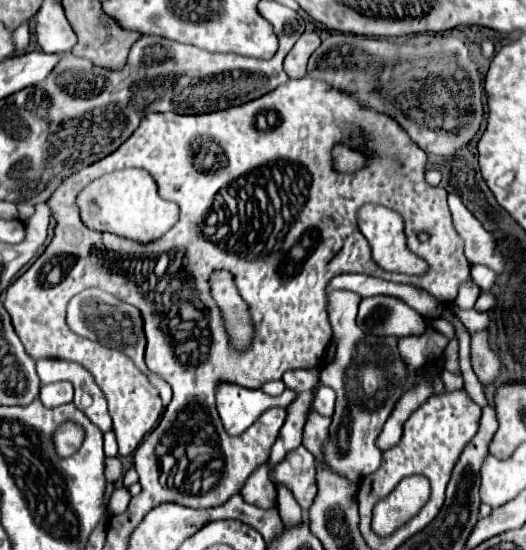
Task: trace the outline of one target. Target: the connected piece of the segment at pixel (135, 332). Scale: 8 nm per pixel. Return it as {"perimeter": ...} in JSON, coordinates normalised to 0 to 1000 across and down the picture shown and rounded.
{"perimeter":[[[163,525],[148,536],[141,536],[129,551],[129,562],[125,562],[125,587],[129,595],[152,609],[152,613],[163,613],[163,616],[175,616],[175,620],[186,620],[186,624],[198,624],[202,631],[224,631],[232,642],[240,642],[240,631],[247,631],[243,645],[247,653],[255,653],[255,660],[281,682],[281,689],[300,704],[304,711],[304,722],[308,722],[308,733],[319,736],[323,725],[327,725],[327,707],[323,700],[304,685],[304,682],[293,682],[278,660],[274,660],[274,631],[278,631],[278,613],[274,613],[274,598],[270,598],[270,573],[259,558],[247,558],[247,551],[194,529],[194,525]]]}

